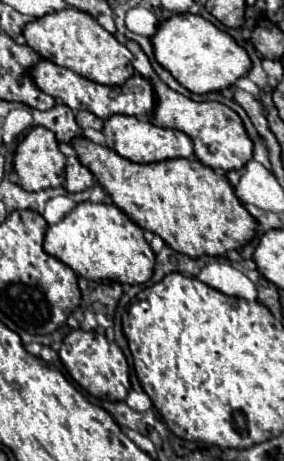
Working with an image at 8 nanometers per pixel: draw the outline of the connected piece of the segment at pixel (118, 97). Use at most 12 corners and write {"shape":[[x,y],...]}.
{"shape":[[41,60],[35,84],[71,110],[101,120],[153,116],[153,84],[103,86]]}

